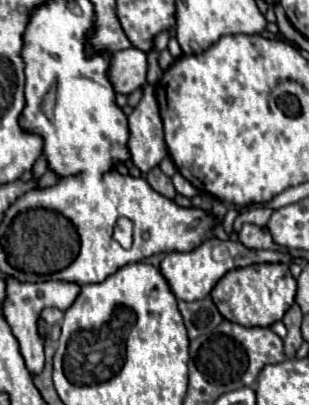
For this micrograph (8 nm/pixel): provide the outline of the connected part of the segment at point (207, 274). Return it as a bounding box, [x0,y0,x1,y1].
[160,239,290,301]

